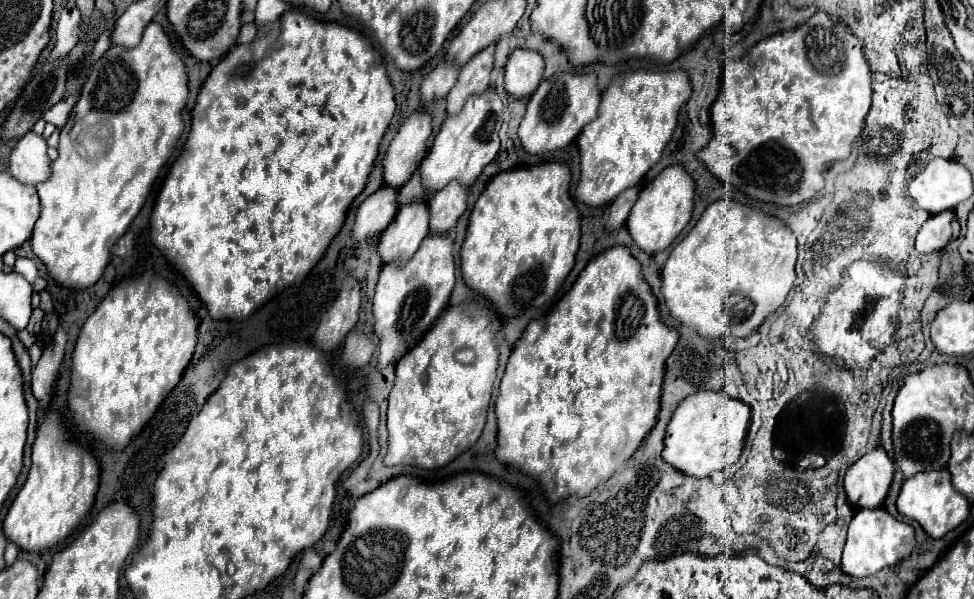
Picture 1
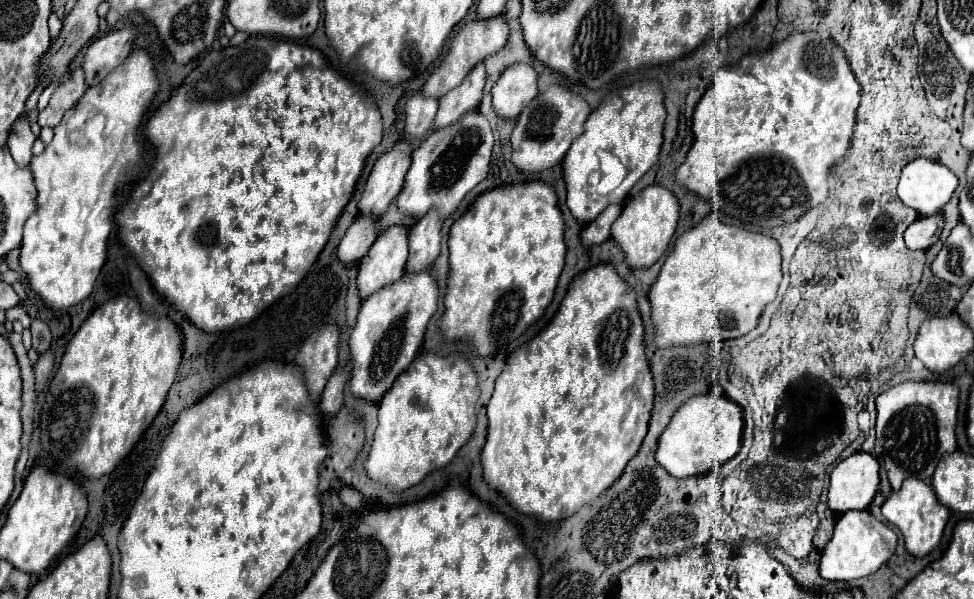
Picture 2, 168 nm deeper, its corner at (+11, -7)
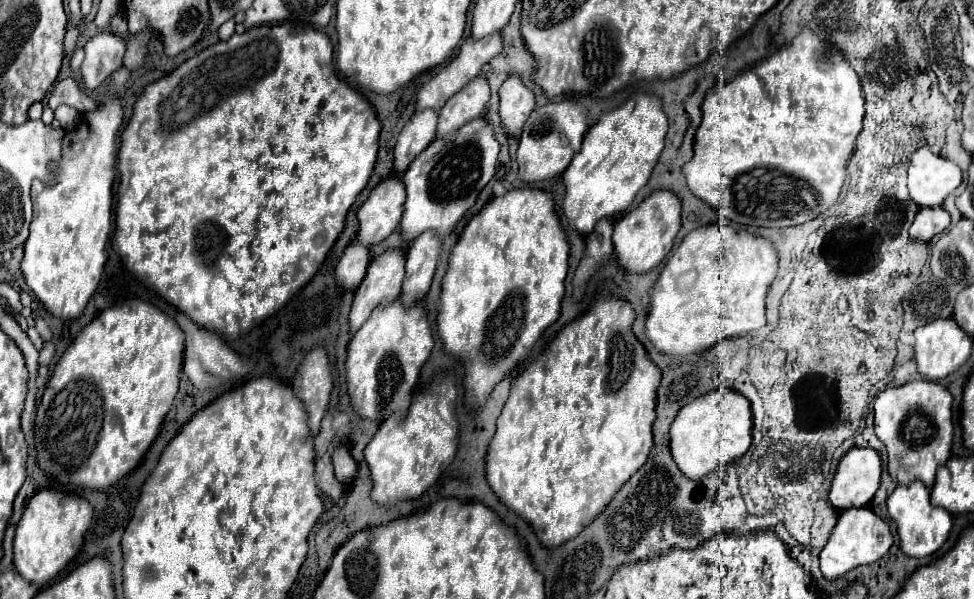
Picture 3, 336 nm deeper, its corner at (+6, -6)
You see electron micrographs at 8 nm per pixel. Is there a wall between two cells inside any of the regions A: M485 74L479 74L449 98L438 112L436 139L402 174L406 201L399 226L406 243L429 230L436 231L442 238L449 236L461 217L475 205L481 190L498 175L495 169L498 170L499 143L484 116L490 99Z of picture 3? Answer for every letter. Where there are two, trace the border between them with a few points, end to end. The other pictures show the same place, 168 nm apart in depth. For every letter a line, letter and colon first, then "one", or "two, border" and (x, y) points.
A: two, border (483, 116), (471, 118), (456, 130), (436, 138)

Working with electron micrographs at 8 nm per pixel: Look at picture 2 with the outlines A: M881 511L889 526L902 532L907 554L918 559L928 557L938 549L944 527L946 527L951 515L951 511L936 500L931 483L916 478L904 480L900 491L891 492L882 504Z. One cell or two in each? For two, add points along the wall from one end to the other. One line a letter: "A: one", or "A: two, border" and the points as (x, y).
A: one

